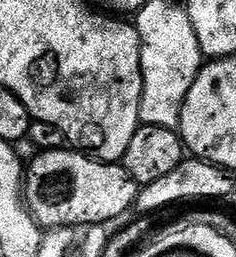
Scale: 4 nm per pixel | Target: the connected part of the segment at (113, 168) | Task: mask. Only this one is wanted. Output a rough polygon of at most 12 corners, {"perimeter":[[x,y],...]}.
{"perimeter":[[71,147],[26,164],[41,228],[102,224],[135,209],[123,163]]}

